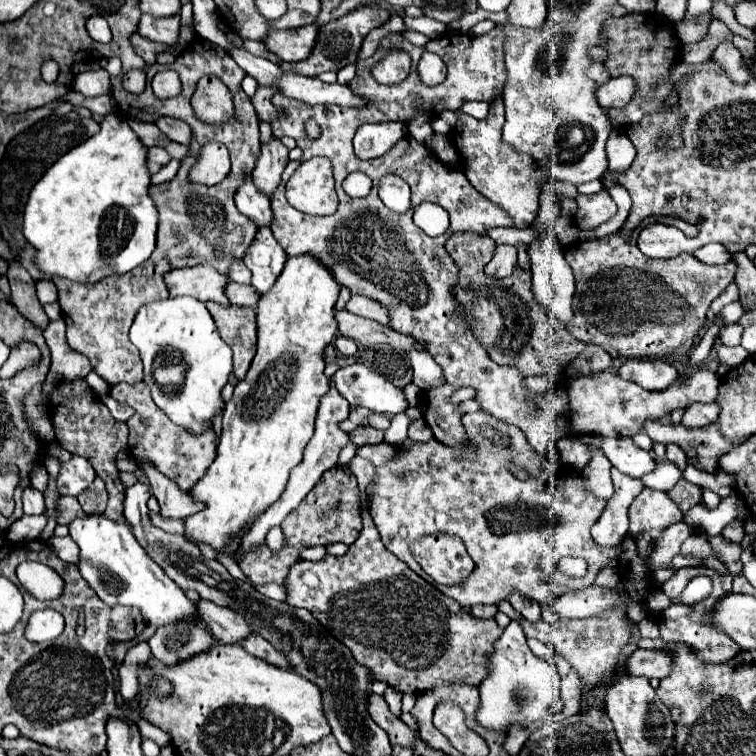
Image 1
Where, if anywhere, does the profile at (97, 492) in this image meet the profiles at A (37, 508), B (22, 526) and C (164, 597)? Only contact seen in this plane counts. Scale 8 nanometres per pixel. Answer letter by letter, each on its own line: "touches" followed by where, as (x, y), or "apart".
A: apart
B: apart
C: touches (96, 512)

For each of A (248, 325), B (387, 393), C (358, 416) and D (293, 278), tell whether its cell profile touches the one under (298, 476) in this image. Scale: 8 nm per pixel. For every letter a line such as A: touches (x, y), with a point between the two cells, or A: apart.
A: apart
B: touches (340, 392)
C: touches (343, 420)
D: touches (305, 445)

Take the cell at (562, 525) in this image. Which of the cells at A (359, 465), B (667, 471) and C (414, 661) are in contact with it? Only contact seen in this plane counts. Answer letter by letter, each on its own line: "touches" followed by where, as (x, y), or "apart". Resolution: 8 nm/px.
A: touches (373, 475)
B: touches (655, 488)
C: touches (383, 541)

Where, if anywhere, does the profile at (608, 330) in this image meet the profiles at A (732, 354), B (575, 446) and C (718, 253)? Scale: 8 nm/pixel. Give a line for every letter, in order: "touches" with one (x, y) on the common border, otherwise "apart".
A: apart
B: apart
C: touches (708, 264)

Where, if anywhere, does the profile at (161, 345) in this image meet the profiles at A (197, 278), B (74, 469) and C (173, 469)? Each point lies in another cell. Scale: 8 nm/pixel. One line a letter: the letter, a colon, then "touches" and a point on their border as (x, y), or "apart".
A: touches (189, 296)
B: apart
C: touches (169, 417)

